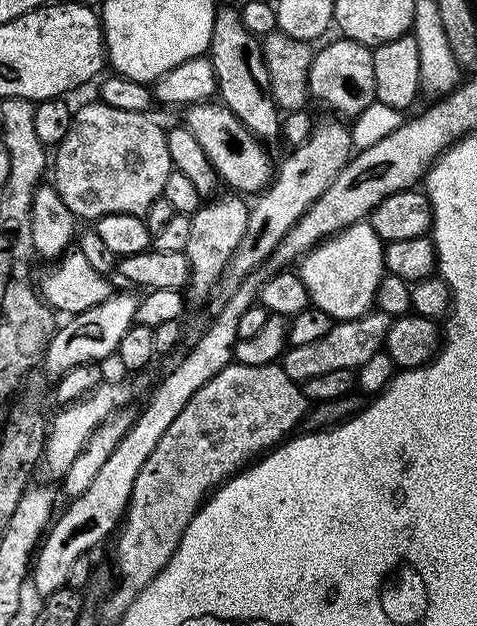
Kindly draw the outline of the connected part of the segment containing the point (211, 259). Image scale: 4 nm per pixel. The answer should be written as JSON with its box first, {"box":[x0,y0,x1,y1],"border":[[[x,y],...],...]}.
{"box":[183,194,249,301],"border":[[[227,194],[207,200],[190,217],[189,240],[186,241],[186,249],[183,252],[190,267],[190,280],[186,287],[188,293],[190,291],[191,295],[200,301],[209,297],[213,288],[216,287],[230,257],[238,247],[238,242],[242,239],[242,234],[246,231],[249,202],[239,194]]]}

